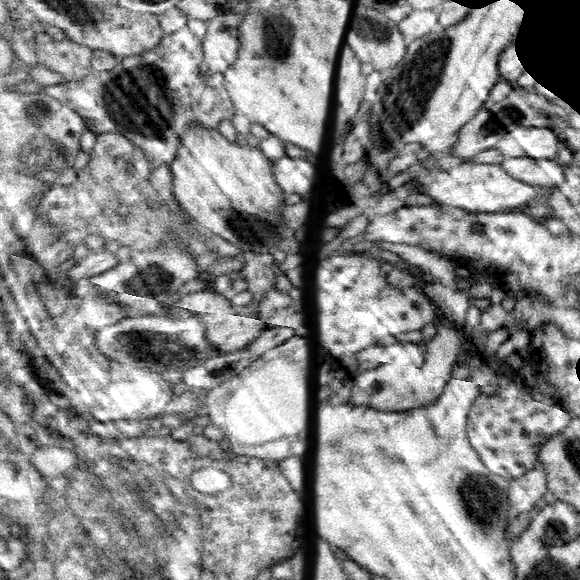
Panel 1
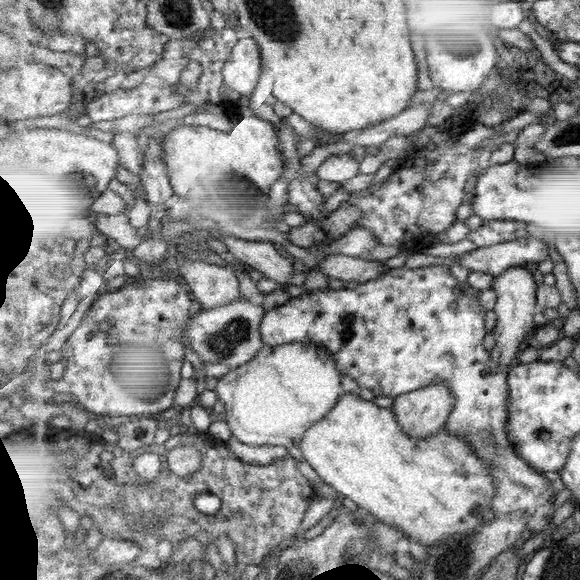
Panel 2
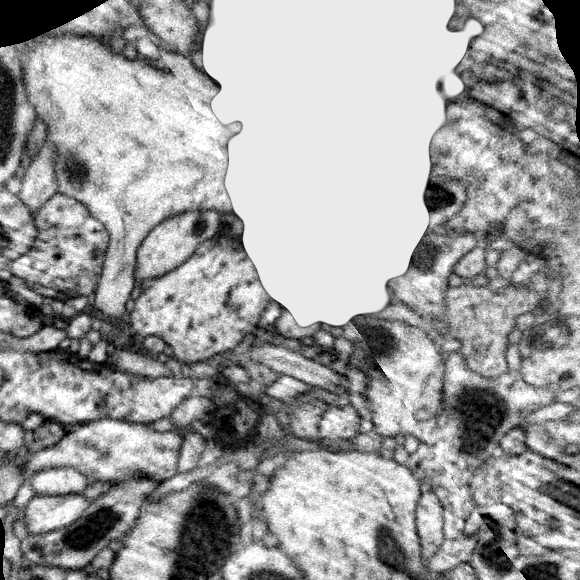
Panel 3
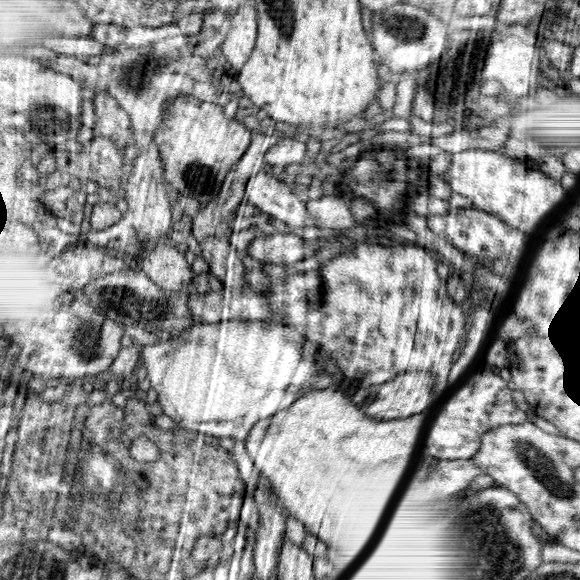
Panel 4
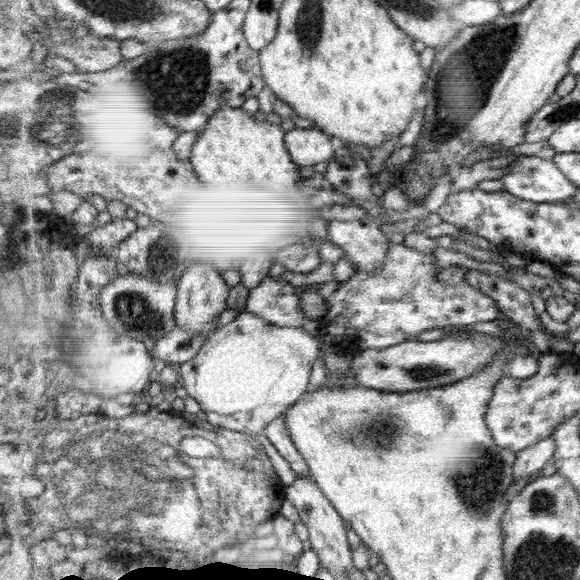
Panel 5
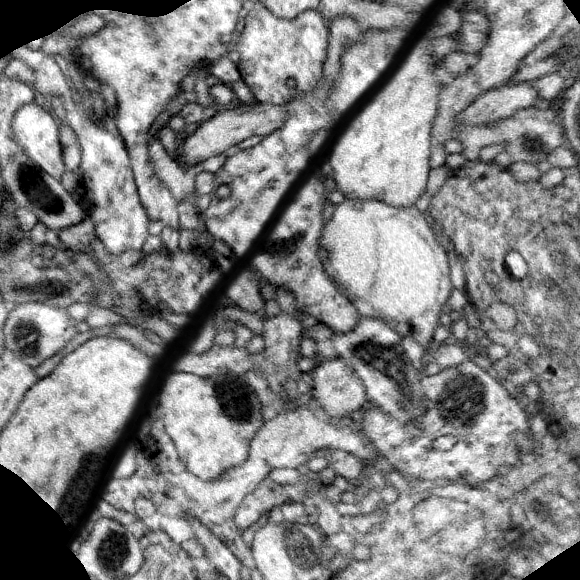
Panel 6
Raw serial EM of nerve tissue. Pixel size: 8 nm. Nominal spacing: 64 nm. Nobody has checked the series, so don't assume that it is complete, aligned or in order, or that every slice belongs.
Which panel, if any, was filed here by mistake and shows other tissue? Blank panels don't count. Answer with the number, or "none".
none

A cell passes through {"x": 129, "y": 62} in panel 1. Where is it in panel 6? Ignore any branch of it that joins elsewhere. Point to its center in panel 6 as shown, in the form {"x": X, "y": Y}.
{"x": 160, "y": 472}

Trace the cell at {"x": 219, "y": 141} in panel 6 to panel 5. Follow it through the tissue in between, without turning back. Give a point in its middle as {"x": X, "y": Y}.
{"x": 408, "y": 472}

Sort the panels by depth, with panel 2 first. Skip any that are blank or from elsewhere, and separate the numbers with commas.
2, 6, 4, 3, 1, 5

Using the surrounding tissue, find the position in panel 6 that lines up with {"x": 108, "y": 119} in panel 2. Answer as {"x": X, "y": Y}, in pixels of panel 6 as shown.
{"x": 231, "y": 549}

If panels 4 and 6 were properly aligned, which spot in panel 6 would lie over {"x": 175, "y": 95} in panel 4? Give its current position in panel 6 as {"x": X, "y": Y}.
{"x": 196, "y": 471}

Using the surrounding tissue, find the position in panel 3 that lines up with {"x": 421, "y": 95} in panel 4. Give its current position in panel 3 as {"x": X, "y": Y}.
{"x": 226, "y": 518}

